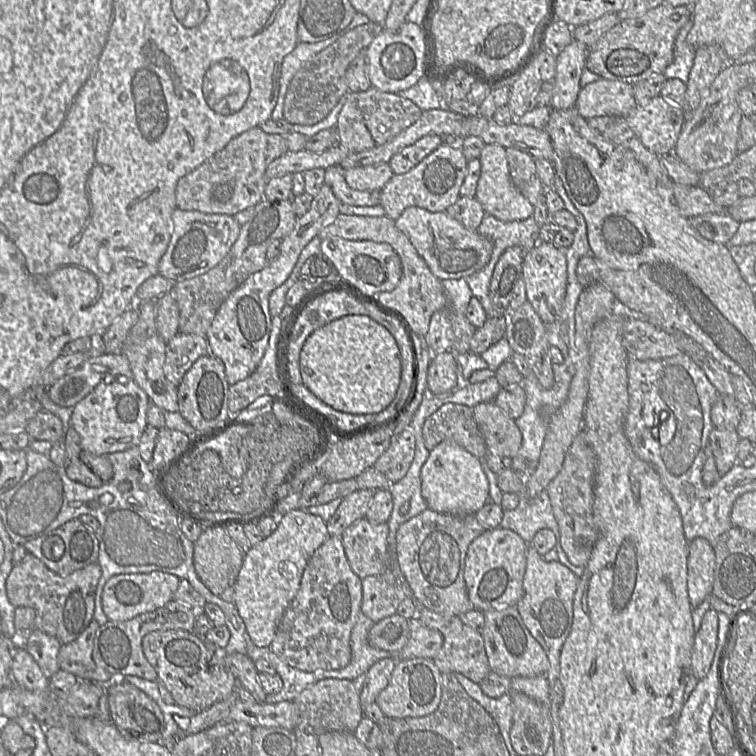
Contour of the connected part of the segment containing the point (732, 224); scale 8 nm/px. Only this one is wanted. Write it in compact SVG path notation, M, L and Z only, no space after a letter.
M708 213L688 219L702 237L722 244L729 243L740 224L728 213Z

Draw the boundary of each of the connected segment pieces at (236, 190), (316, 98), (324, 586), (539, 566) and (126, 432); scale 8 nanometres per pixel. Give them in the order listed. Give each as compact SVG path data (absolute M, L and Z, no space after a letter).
M259 127L234 137L223 149L181 177L176 186L177 208L206 214L235 215L265 200L268 165L288 152L286 136L268 134Z
M371 21L359 25L306 62L288 86L283 108L284 119L293 125L312 126L326 118L341 97L350 91L346 82L350 64L383 31L384 25Z
M330 536L309 559L300 587L270 645L289 666L305 672L339 670L351 660L351 632L361 612L362 580L352 571L342 541Z
M531 543L526 551L526 569L523 577L523 596L516 608L531 635L544 649L550 667L546 674L549 689L559 679L560 652L570 633L573 621L573 598L579 576L559 561L546 561Z
M119 378L110 383L102 380L87 396L72 408L70 425L80 436L82 451L95 455L108 455L137 446L147 426L147 407L149 402L147 394L133 379Z

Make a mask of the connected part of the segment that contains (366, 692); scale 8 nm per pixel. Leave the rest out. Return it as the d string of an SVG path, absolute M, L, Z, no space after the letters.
M395 656L383 658L369 668L365 684L359 694L363 709L375 702L381 691L387 687L396 664Z

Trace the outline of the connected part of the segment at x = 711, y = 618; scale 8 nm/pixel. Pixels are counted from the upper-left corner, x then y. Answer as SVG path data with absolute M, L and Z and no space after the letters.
M714 609L707 611L694 636L692 673L699 680L705 678L711 668L718 643L719 616Z

